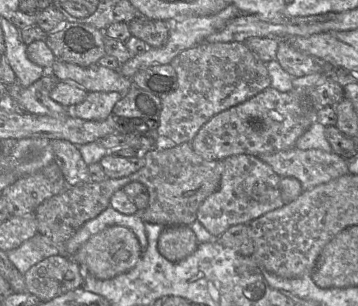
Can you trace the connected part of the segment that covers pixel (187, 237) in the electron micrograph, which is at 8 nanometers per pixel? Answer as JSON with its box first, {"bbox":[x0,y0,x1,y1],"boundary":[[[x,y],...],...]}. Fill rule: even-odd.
{"bbox":[158,225,199,262],"boundary":[[[189,225],[165,226],[158,238],[159,253],[171,262],[178,262],[191,255],[199,242]]]}

